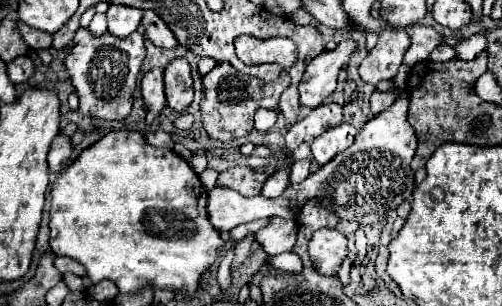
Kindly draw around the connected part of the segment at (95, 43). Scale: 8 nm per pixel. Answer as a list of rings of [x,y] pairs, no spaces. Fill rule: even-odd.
[[[79,27],[73,39],[73,47],[65,57],[65,69],[79,97],[79,111],[83,115],[103,121],[123,121],[133,107],[133,91],[137,89],[137,75],[145,59],[145,43],[139,31],[127,39],[115,39],[109,31],[93,35],[89,29]]]

